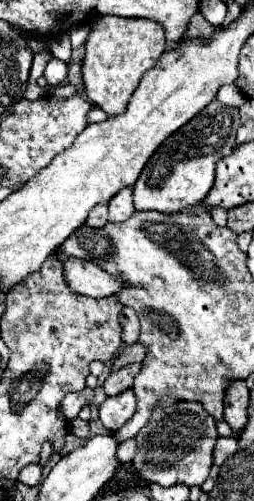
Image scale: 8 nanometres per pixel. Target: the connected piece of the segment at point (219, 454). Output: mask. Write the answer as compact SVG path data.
M235 436L217 438L217 446L215 446L215 464L217 464L217 466L223 466L235 452L237 452L237 438L235 438Z

